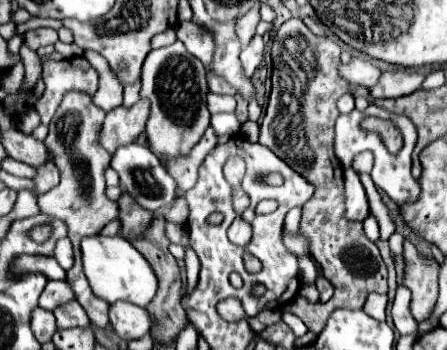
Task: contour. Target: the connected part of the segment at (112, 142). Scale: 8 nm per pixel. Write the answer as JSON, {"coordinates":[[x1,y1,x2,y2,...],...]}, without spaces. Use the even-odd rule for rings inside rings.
{"coordinates":[[146,98,138,100,130,108,118,106,118,108,110,110,106,114,104,128,100,132,100,142,104,144,104,148,108,148,108,152,114,154,118,146,130,144,140,134,144,134,148,114,150,114,150,104]]}

